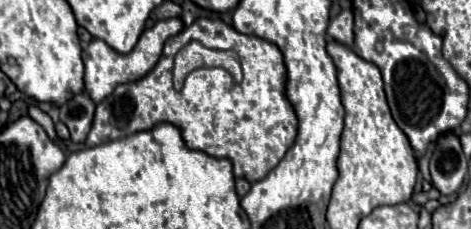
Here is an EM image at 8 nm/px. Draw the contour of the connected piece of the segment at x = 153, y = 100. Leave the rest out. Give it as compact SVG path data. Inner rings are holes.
M197 19L191 27L185 27L181 33L167 39L163 55L151 73L147 73L139 81L119 85L117 89L125 89L125 93L121 91L121 97L119 97L119 91L115 89L107 99L103 99L97 105L95 121L85 139L85 147L95 147L113 139L125 139L125 135L133 135L137 131L149 131L149 127L155 127L157 123L171 123L183 131L183 139L189 149L199 149L199 151L205 151L207 155L231 159L235 177L245 177L249 183L255 183L255 181L265 179L265 175L277 167L277 163L283 159L283 155L295 143L295 137L297 137L299 121L297 121L293 105L287 99L285 87L287 87L287 67L285 67L281 49L277 45L265 39L259 39L255 35L243 35L221 19ZM189 41L199 41L211 49L233 49L239 55L239 61L243 67L243 81L239 85L229 77L227 71L205 69L205 115L195 115L193 107L189 109L189 105L183 105L183 95L173 89L173 81L171 81L173 59L177 51L185 47Z

